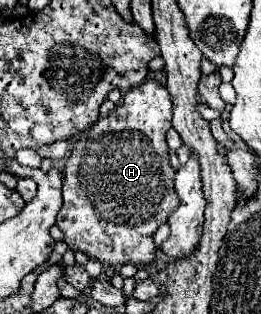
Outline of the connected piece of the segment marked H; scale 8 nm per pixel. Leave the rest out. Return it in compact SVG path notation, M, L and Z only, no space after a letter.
M148 79L142 85L130 89L110 115L96 121L76 137L64 169L64 205L56 219L56 225L66 235L64 241L72 251L84 251L92 259L110 265L152 263L156 251L152 237L158 225L162 225L180 203L174 191L174 169L170 167L166 145L166 131L170 127L170 93L156 79Z

